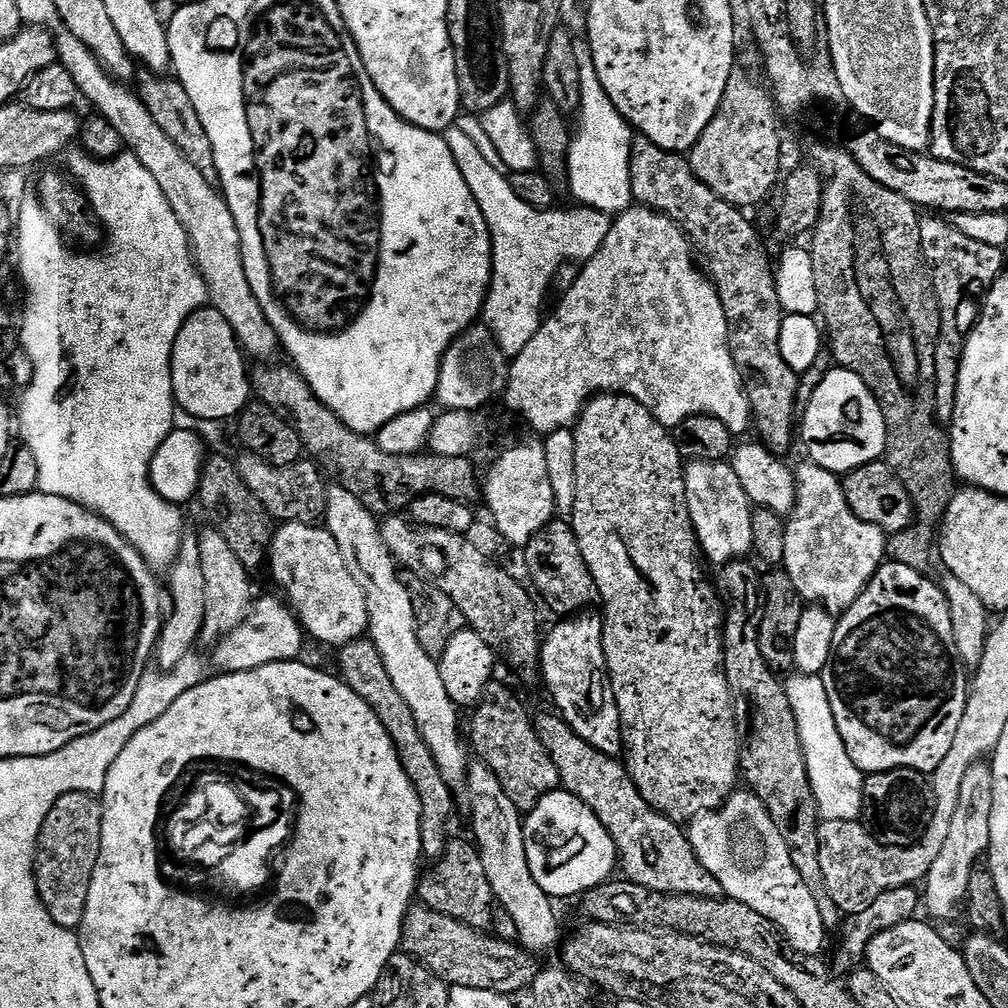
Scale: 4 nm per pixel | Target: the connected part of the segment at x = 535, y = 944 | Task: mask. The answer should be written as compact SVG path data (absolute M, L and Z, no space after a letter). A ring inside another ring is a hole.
M472 762L468 765L468 800L472 803L472 836L482 858L486 878L496 896L496 904L514 918L518 926L518 944L525 952L539 954L551 944L559 945L560 920L552 909L553 901L541 890L530 874L524 846L524 822L521 809L510 802L510 794L502 790L502 782L485 764ZM476 839L476 840L475 840Z

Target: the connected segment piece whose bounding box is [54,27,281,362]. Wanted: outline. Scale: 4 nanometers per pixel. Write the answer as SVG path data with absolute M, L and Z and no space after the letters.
M61 27L59 31L54 36L59 63L70 70L81 97L85 101L88 99L96 107L93 109L98 115L106 118L106 122L110 122L110 126L122 134L125 149L136 156L146 170L150 170L150 178L158 182L162 194L166 194L166 202L170 202L170 210L174 210L178 222L182 222L188 235L188 247L192 250L200 277L208 287L211 307L217 308L222 318L230 322L230 330L234 330L241 349L251 359L253 356L256 362L271 361L275 357L272 355L281 351L280 339L274 326L270 326L266 314L262 314L262 306L258 306L254 290L250 290L246 266L242 262L238 226L217 185L206 182L206 178L202 178L202 170L192 165L186 154L182 154L182 150L170 142L170 138L166 138L162 126L150 118L150 110L146 110L139 95L133 91L131 93L121 81L112 79L98 58L94 58L92 51L78 42L68 28Z

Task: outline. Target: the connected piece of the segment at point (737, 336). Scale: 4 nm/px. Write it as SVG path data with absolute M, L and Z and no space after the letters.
M637 135L632 142L630 150L630 186L632 187L632 199L641 208L651 208L653 212L658 212L660 215L670 219L680 228L681 232L694 245L695 255L698 257L699 263L702 265L703 271L706 273L709 280L712 281L716 288L718 298L722 302L722 310L728 319L728 345L730 346L730 354L734 358L734 366L740 375L740 381L744 384L744 393L748 396L748 401L752 407L752 422L754 432L757 432L759 443L762 444L769 452L781 458L787 457L787 452L792 448L792 439L795 441L798 436L798 409L796 406L796 385L798 383L798 374L794 370L790 370L790 366L786 366L786 362L782 362L782 346L778 346L778 338L782 334L782 322L786 315L784 307L780 304L778 298L778 290L776 289L776 274L774 271L773 261L768 261L768 252L764 249L764 244L760 241L760 236L756 233L756 228L747 220L745 213L741 209L736 208L732 204L728 204L722 198L718 198L718 194L714 194L703 182L692 173L692 168L688 164L687 159L681 153L667 152L658 146L654 146L654 142L647 140L645 136Z

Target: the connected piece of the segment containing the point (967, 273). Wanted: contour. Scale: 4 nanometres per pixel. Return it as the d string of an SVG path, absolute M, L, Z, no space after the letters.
M921 219L920 245L932 278L932 285L940 307L940 333L934 350L934 378L936 379L936 419L941 425L952 423L954 402L958 394L958 374L968 335L980 321L982 297L992 283L1005 271L1005 249L986 246L986 242L974 242L966 238L947 219Z

